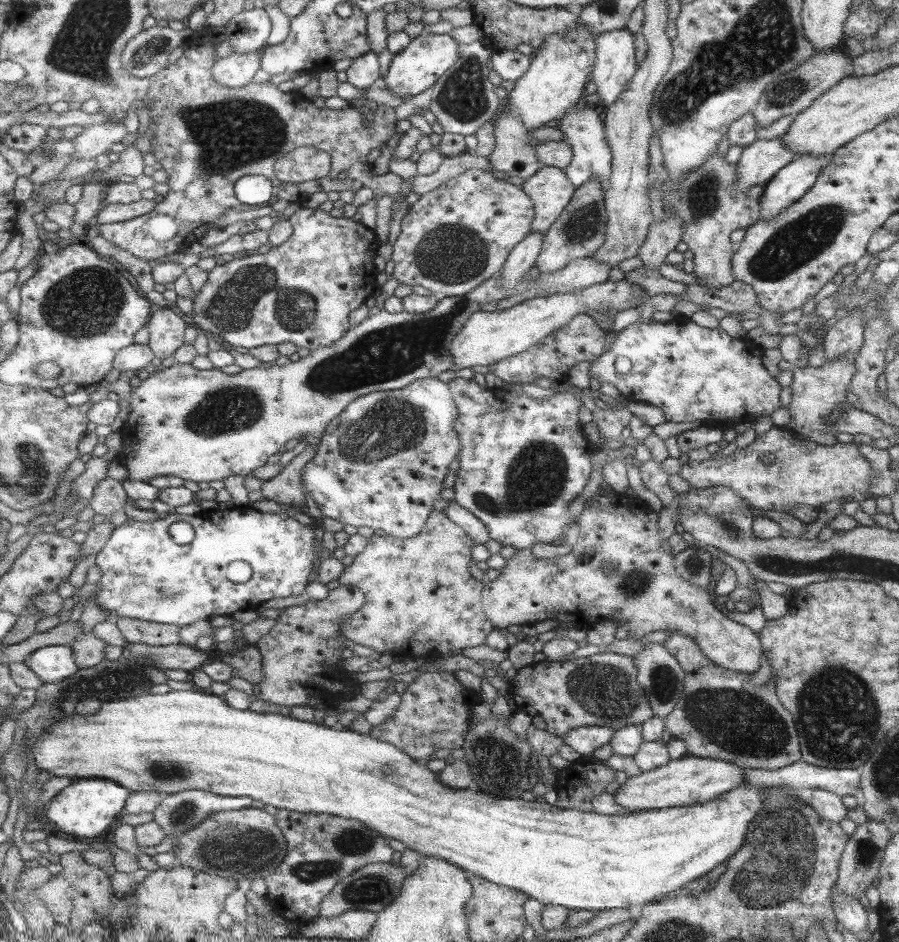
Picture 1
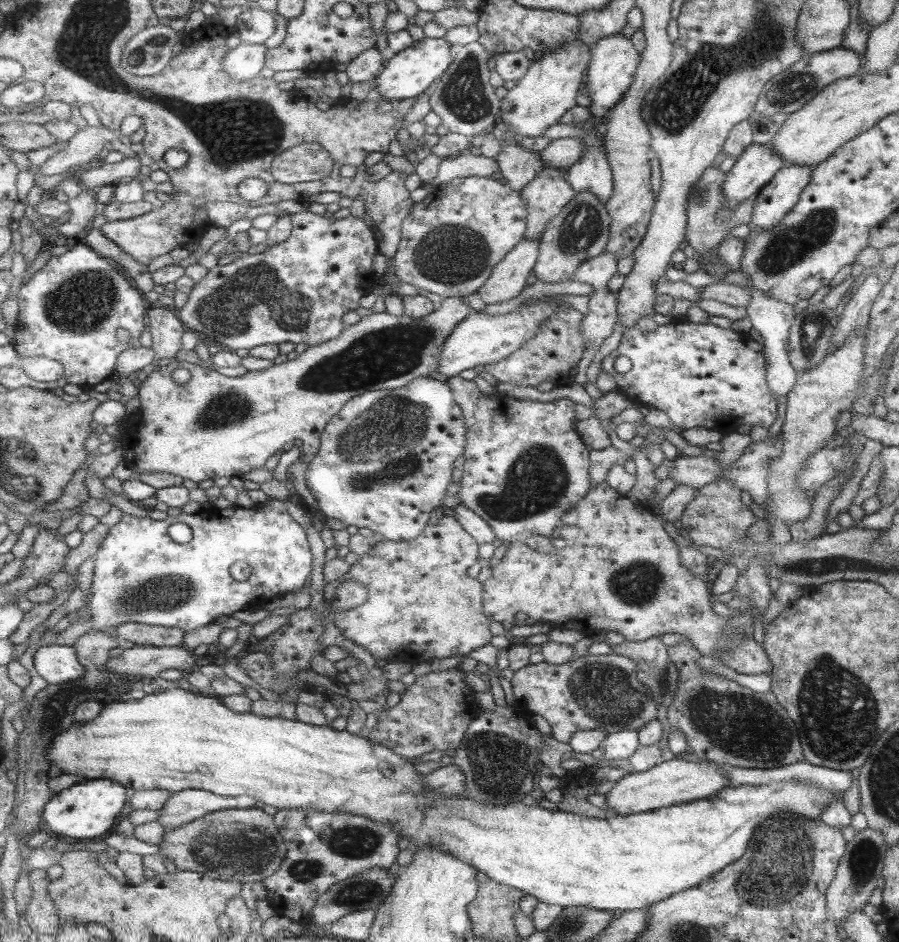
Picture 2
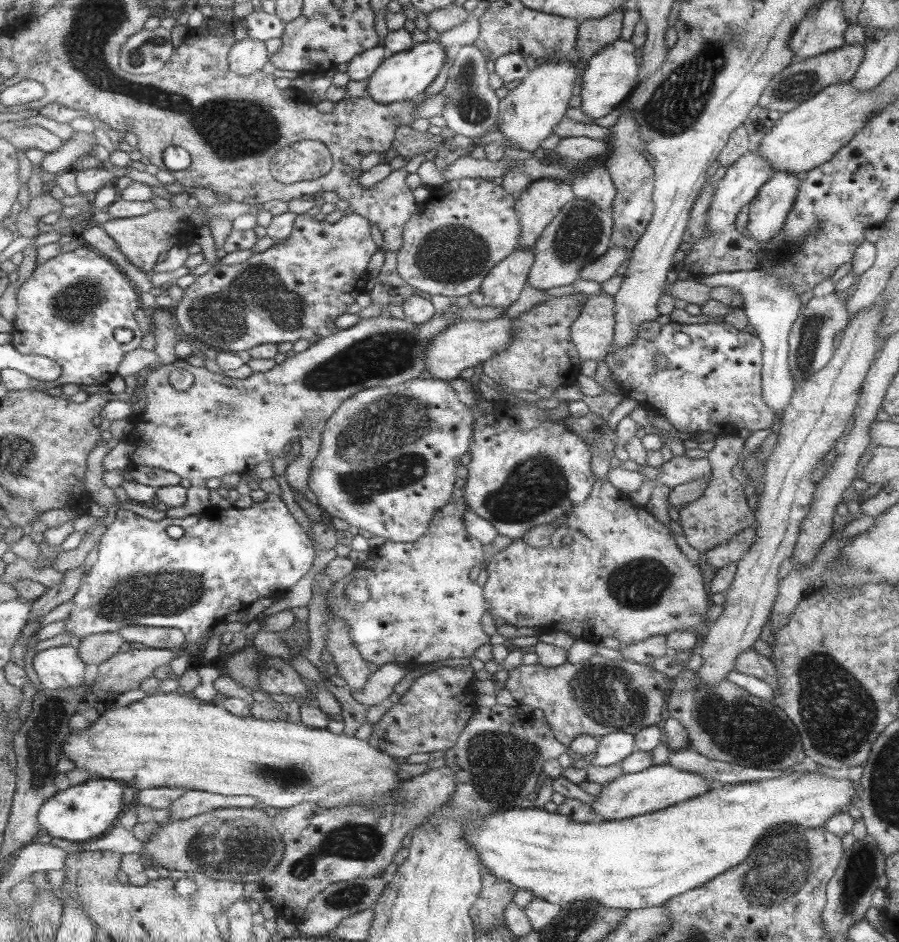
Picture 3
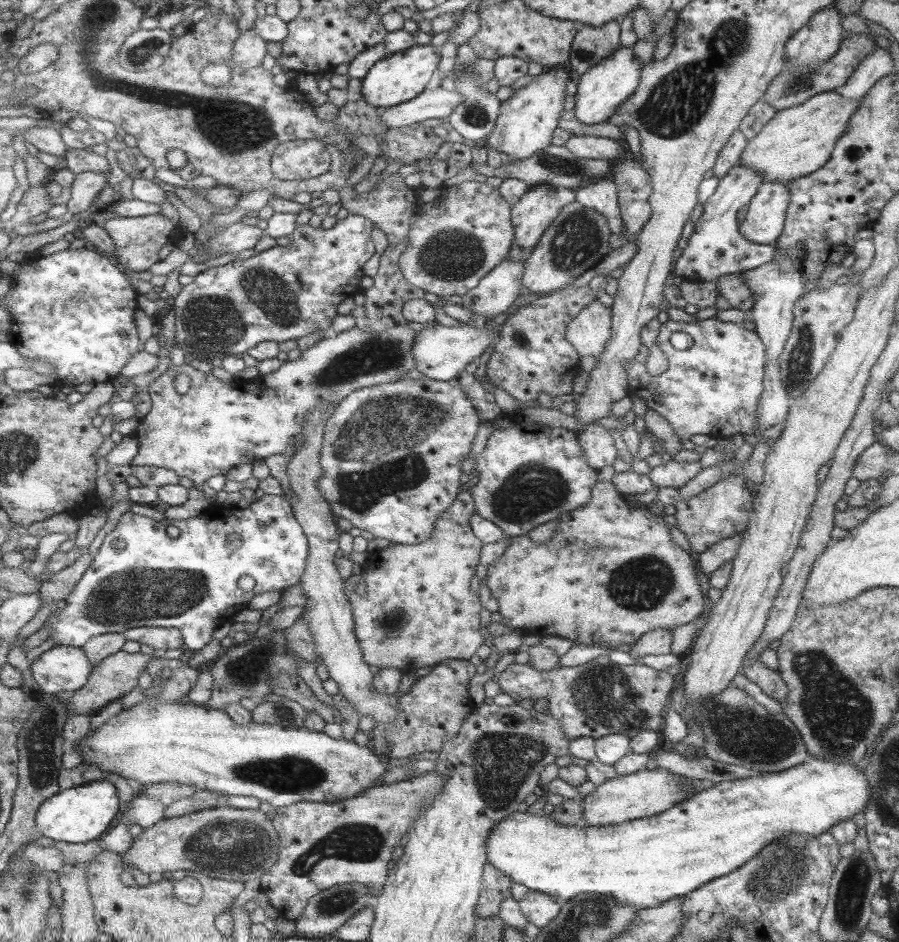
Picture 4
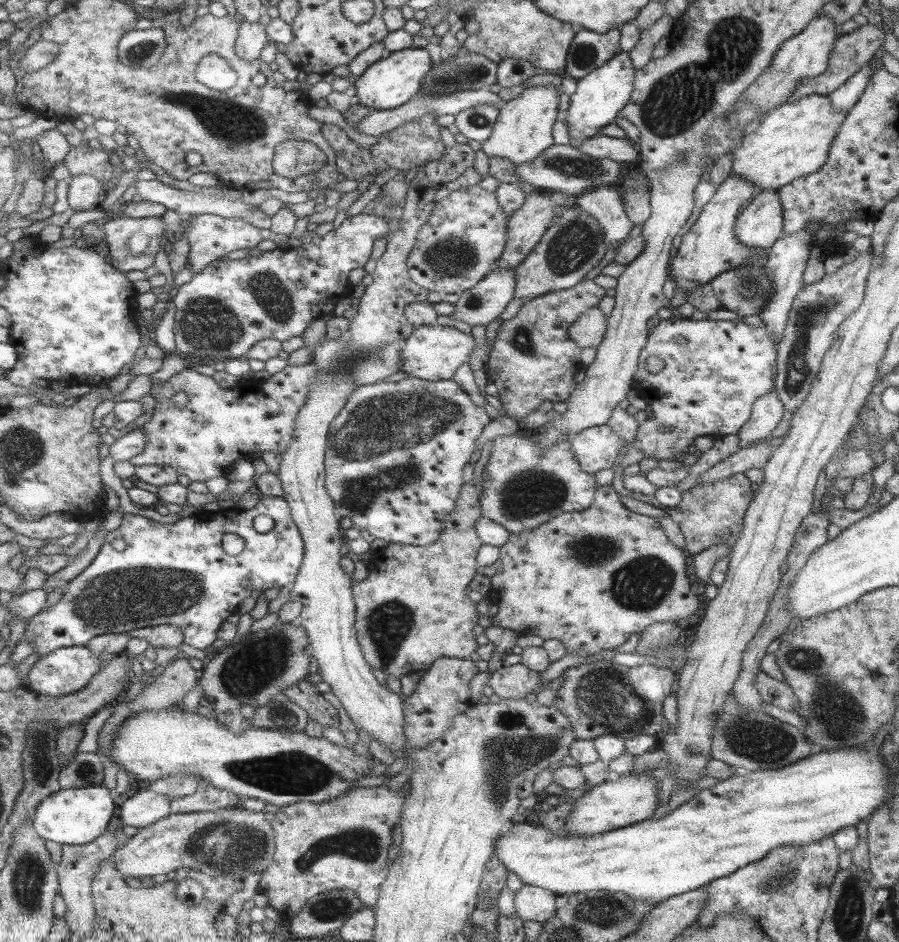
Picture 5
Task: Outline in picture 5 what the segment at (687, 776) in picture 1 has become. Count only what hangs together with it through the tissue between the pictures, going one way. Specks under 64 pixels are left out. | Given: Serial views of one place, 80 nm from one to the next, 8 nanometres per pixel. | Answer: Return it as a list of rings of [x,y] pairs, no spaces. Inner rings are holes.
[[[643,773],[635,778],[633,775],[624,775],[615,777],[613,779],[605,781],[603,784],[592,787],[588,792],[585,792],[581,798],[573,801],[574,809],[568,818],[568,823],[561,835],[596,835],[609,832],[610,830],[617,830],[625,828],[626,826],[643,822],[648,818],[651,818],[657,808],[659,808],[659,788],[657,788],[657,782],[653,777],[649,777]]]

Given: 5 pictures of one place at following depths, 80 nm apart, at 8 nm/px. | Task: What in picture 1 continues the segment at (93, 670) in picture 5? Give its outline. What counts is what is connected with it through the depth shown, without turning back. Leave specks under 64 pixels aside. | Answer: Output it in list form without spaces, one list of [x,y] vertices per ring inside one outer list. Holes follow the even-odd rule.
[[[68,645],[47,646],[36,650],[25,663],[45,683],[64,681],[81,669],[74,658],[74,650]]]

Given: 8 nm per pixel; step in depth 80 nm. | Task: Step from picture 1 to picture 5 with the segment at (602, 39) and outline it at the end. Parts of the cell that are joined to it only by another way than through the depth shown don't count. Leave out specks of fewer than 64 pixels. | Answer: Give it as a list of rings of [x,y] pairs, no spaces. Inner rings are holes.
[[[622,51],[592,74],[578,80],[578,88],[570,96],[571,103],[566,119],[571,145],[573,142],[585,142],[589,138],[595,138],[597,134],[602,133],[601,128],[615,122],[619,113],[632,101],[637,75],[638,70],[633,66],[633,59],[629,53]]]

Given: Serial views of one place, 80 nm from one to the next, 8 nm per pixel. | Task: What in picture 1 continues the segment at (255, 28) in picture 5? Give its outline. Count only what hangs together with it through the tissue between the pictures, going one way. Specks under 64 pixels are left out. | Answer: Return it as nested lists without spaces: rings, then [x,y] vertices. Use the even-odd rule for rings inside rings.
[[[259,50],[257,53],[234,53],[226,58],[217,58],[213,79],[229,89],[251,87],[253,76],[262,69],[263,56],[263,50]]]

